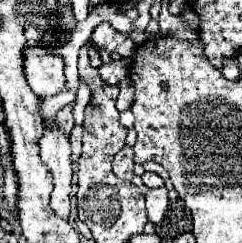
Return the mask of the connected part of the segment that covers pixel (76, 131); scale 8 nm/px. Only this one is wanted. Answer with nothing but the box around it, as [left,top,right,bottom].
[71,125,83,161]

